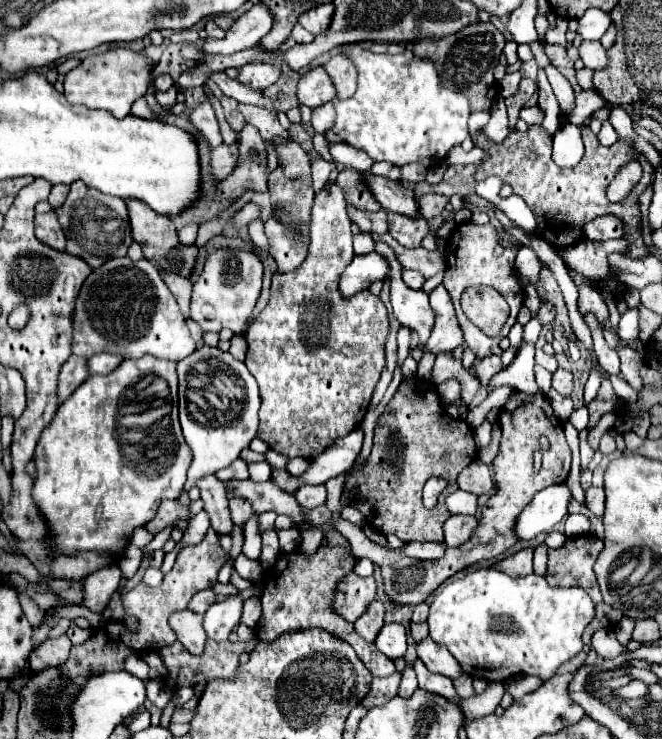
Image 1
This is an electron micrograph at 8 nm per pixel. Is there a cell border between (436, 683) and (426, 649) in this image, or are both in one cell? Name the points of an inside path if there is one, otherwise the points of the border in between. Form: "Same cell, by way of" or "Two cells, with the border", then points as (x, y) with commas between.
Two cells, with the border (419, 659), (423, 661), (429, 672), (441, 674), (441, 676), (446, 676), (453, 681)

